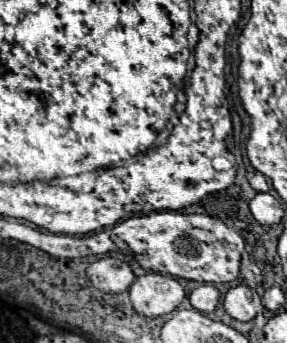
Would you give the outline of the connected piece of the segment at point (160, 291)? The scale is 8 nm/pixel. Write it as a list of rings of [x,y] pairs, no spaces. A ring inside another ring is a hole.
[[[147,273],[135,279],[129,289],[129,295],[133,309],[145,317],[171,313],[185,299],[183,285],[177,279],[161,273]]]

